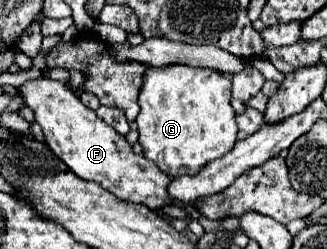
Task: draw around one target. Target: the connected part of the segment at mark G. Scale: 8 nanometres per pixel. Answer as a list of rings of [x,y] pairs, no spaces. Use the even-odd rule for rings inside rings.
[[[170,64],[162,68],[148,66],[148,70],[144,72],[140,94],[138,94],[140,114],[136,118],[138,132],[140,132],[138,142],[144,148],[144,156],[152,160],[170,178],[182,176],[182,174],[196,174],[210,160],[224,156],[228,150],[232,150],[236,142],[236,132],[238,132],[236,112],[230,100],[232,100],[232,80],[226,78],[220,70],[194,68],[186,64]]]

